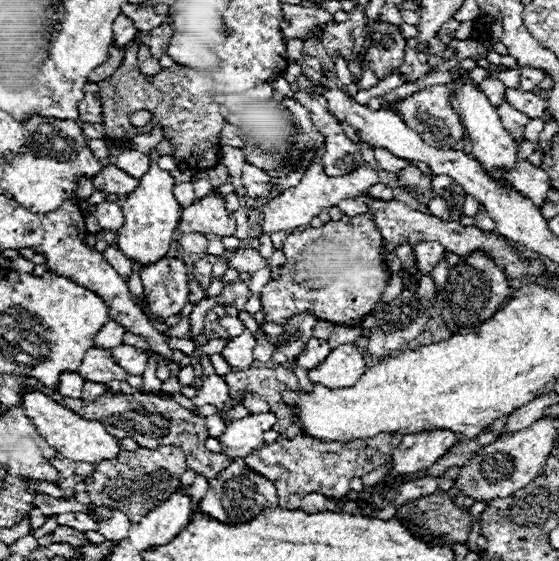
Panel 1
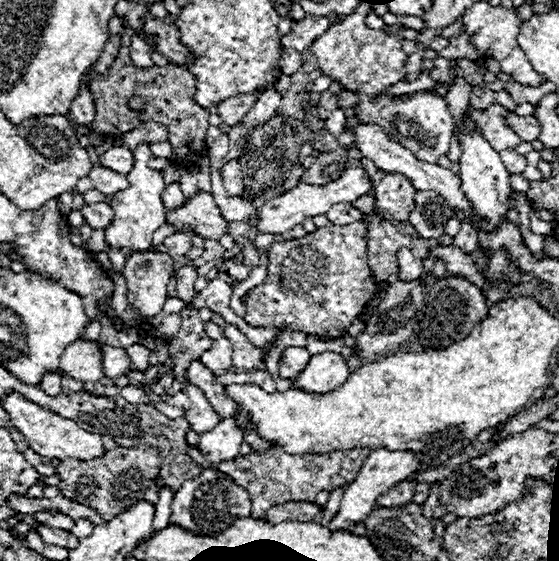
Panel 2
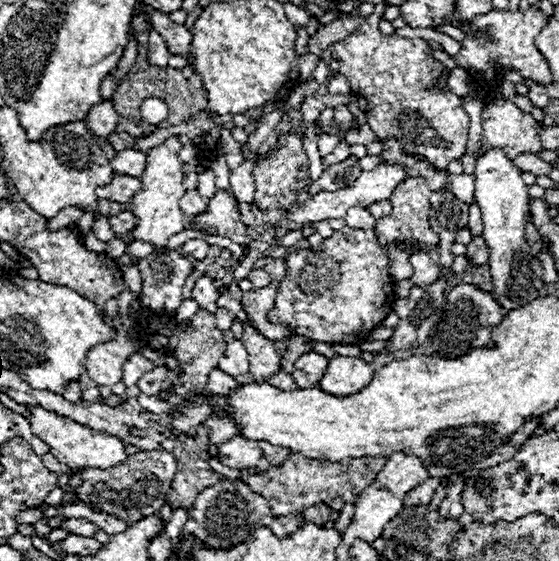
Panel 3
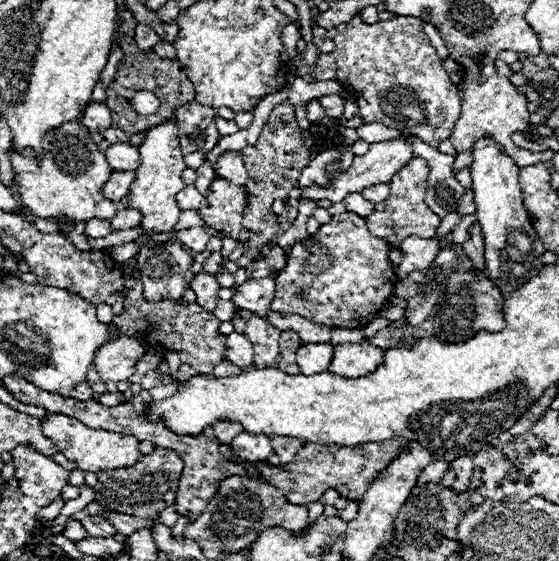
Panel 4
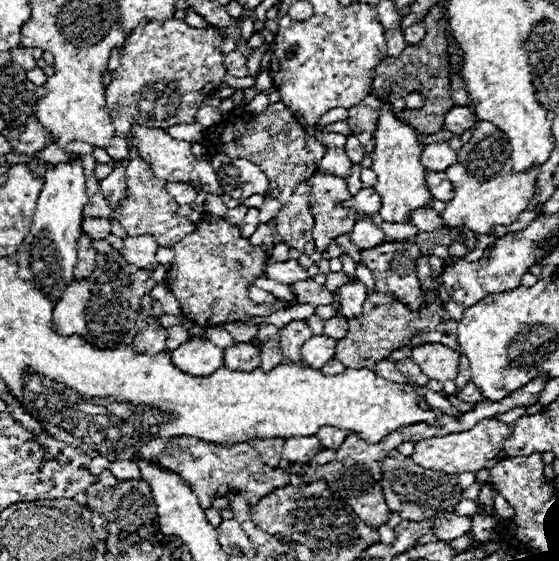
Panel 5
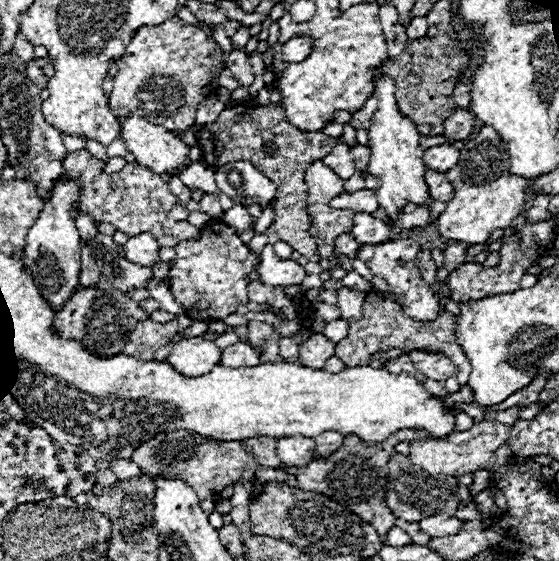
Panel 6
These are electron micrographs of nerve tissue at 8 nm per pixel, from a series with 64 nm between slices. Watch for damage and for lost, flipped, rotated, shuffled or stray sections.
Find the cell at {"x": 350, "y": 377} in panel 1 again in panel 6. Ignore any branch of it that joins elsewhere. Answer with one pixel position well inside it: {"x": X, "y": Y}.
{"x": 194, "y": 357}

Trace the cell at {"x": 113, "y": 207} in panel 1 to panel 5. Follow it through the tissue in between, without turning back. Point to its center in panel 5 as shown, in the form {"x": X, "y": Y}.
{"x": 427, "y": 220}

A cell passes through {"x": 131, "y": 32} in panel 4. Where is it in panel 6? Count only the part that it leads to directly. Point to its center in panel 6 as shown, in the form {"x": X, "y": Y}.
{"x": 424, "y": 74}

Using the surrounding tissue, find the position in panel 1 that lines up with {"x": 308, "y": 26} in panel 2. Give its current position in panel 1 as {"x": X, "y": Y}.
{"x": 313, "y": 18}

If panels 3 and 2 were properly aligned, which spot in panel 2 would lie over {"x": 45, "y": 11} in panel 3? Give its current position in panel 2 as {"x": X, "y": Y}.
{"x": 28, "y": 5}

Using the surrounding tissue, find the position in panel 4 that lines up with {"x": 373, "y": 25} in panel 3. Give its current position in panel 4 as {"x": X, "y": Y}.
{"x": 361, "y": 10}

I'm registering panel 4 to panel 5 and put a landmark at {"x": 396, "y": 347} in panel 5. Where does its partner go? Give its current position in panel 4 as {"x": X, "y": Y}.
{"x": 162, "y": 347}

